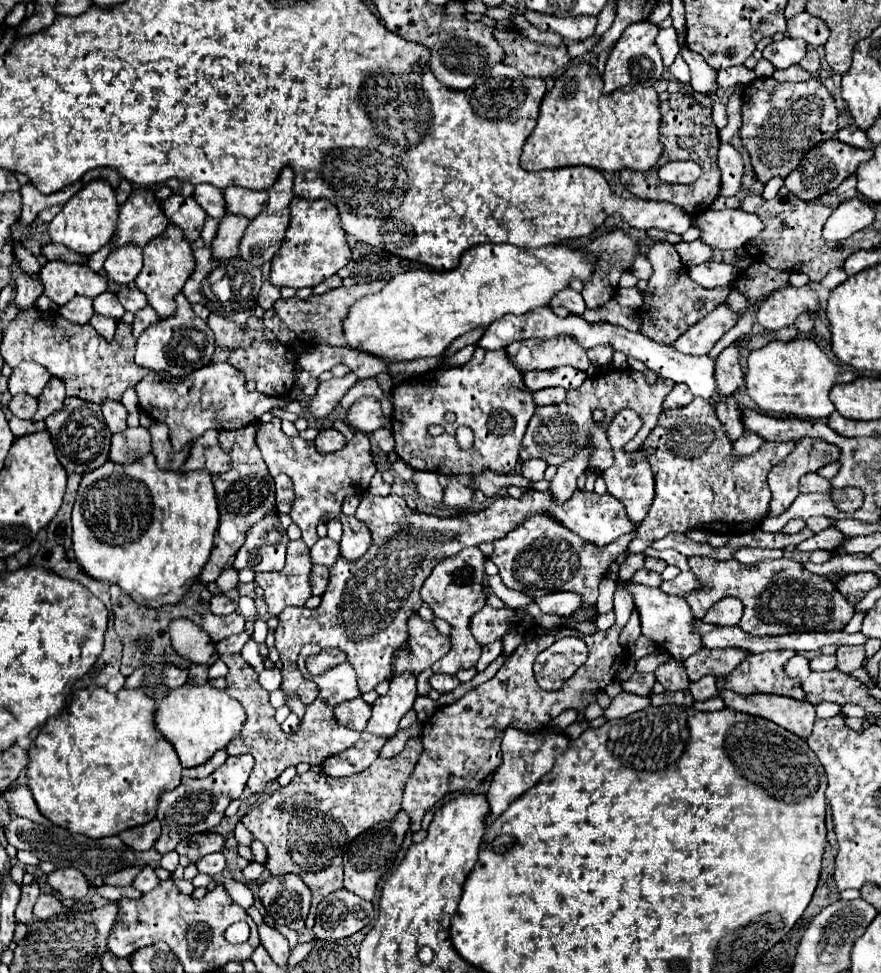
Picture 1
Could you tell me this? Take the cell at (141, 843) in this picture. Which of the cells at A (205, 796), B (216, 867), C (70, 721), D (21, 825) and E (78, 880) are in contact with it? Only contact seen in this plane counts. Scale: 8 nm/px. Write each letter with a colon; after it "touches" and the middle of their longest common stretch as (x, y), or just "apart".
A: touches (161, 830)
B: apart
C: touches (137, 825)
D: touches (126, 843)
E: apart

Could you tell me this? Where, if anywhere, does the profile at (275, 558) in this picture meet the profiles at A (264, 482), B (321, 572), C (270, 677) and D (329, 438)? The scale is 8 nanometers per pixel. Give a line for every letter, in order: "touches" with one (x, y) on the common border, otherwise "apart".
A: touches (250, 528)
B: apart
C: apart
D: apart

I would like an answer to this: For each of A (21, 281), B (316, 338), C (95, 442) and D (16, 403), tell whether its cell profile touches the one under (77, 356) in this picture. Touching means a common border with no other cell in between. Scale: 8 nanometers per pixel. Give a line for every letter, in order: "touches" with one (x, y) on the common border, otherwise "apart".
A: touches (27, 309)
B: apart
C: touches (83, 399)
D: apart

